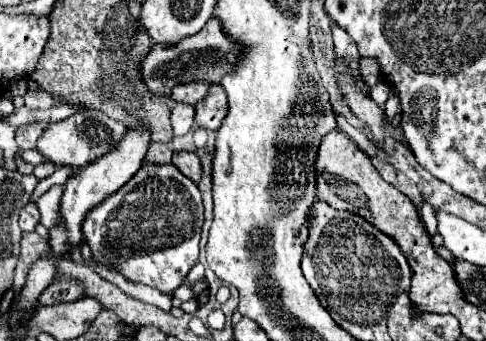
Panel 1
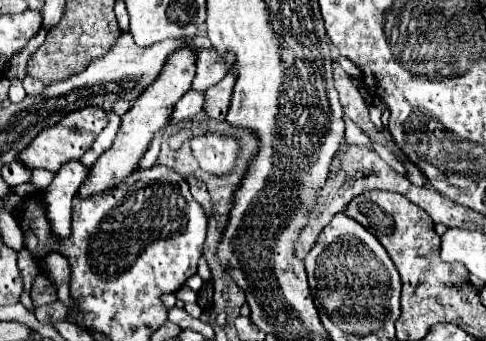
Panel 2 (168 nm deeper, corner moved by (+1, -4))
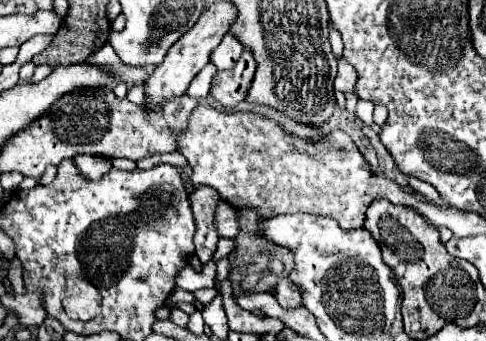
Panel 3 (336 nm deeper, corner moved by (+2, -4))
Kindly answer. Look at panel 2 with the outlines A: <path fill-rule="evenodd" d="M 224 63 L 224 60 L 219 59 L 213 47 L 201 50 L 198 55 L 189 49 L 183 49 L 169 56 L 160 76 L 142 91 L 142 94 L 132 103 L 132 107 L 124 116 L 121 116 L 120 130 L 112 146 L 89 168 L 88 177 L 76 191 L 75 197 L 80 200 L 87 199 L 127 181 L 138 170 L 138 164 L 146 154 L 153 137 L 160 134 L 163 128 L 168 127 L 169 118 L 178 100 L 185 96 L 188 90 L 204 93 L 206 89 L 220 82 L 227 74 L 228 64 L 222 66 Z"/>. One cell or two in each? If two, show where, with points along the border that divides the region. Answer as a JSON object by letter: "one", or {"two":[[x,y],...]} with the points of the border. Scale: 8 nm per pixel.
{"A":{"two":[[197,55],[194,74],[190,82],[191,88]]}}

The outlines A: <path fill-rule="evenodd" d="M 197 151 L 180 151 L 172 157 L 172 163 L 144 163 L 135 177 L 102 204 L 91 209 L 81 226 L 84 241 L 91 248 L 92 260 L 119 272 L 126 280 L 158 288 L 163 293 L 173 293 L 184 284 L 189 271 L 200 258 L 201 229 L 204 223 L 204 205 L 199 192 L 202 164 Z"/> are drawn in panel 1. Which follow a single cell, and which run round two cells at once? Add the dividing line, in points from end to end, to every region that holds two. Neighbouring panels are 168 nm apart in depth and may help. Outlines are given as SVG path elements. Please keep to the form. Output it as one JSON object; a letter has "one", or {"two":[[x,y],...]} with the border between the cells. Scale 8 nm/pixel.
{"A":{"two":[[172,162],[182,173],[198,184]]}}

